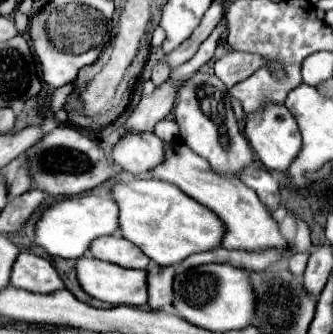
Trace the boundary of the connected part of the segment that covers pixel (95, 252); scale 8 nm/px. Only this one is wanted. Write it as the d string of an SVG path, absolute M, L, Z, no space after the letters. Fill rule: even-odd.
M118 234L96 238L90 246L90 254L98 260L112 262L122 268L146 268L150 264L150 258L146 258L146 254L138 250L138 246L126 242L126 238Z

